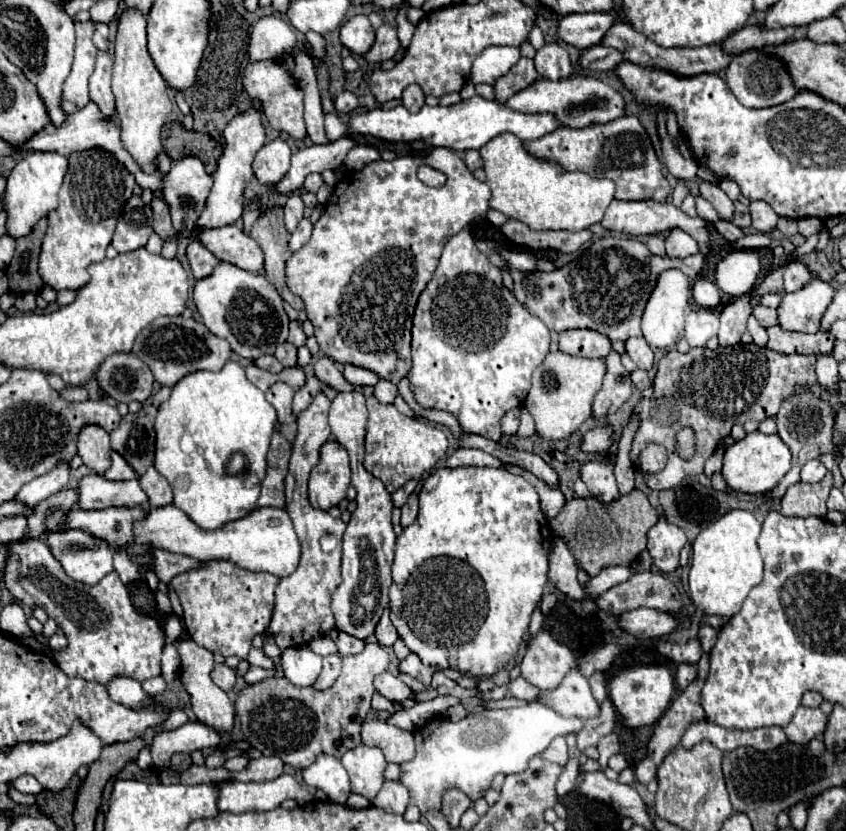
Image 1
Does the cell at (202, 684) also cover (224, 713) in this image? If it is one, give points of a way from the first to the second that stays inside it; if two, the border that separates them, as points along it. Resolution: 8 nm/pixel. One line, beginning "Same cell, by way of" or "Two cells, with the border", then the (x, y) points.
Same cell, by way of (213, 699)

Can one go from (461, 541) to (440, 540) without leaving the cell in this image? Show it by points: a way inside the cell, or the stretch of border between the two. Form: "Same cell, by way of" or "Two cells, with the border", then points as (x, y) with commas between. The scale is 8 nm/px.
Same cell, by way of (449, 547)

